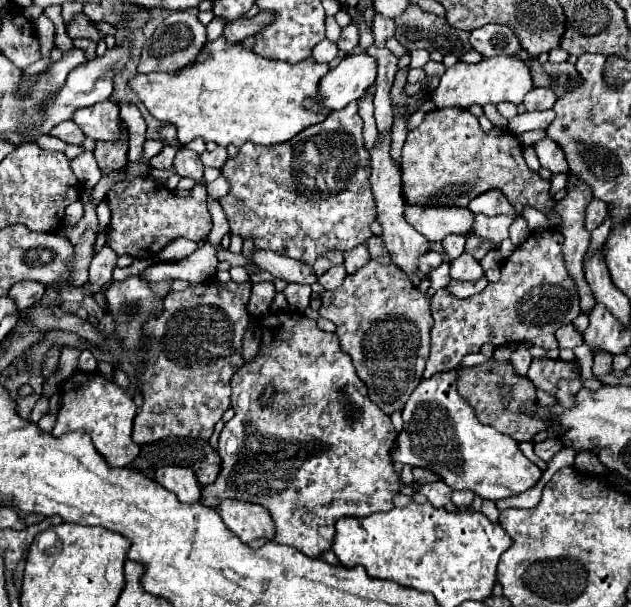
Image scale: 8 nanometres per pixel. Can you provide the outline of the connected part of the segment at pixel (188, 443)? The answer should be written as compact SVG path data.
M167 438L153 444L141 446L141 454L131 462L131 468L149 476L161 466L185 466L191 468L197 480L207 486L211 484L219 470L221 458L205 440L195 438Z

